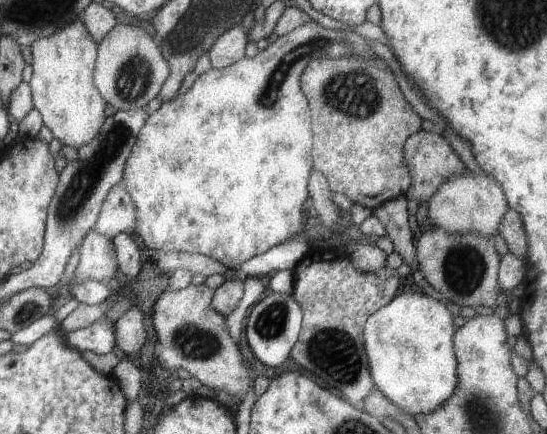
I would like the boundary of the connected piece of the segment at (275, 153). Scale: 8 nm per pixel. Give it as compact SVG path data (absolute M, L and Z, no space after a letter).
M311 19L310 23L302 25L279 36L278 39L261 50L253 58L245 56L243 59L224 68L209 68L202 76L199 76L189 91L183 95L177 95L169 101L163 102L157 111L149 115L145 125L137 136L137 141L124 165L122 182L129 190L136 207L136 233L144 241L147 253L163 250L164 252L189 252L192 254L205 254L216 259L226 267L228 275L233 275L235 269L244 261L261 255L267 250L277 247L291 236L303 229L303 213L309 204L310 193L308 190L309 178L313 167L313 134L311 107L308 99L302 92L300 75L312 59L338 58L342 55L363 56L364 58L379 58L370 49L368 41L355 32L347 30L332 30L322 27Z

